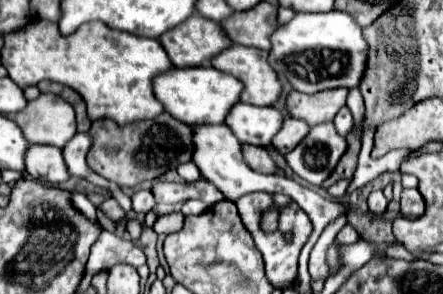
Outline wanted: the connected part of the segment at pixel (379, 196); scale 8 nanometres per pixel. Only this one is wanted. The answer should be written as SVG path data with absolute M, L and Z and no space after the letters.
M374 190L374 192L368 196L368 206L370 206L372 212L382 214L382 212L386 212L386 208L388 208L388 198L384 196L382 190Z

